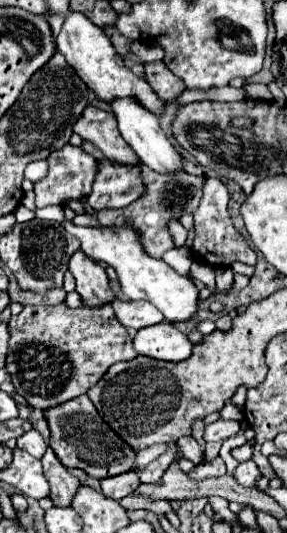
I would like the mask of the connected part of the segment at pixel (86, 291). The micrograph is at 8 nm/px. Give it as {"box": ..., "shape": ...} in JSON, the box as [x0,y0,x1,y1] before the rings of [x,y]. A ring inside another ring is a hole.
{"box":[69,251,115,309],"shape":[[[77,251],[71,257],[69,271],[73,273],[73,277],[77,281],[77,293],[81,295],[83,307],[95,309],[95,307],[103,307],[103,305],[109,305],[115,301],[105,267],[101,263],[89,259],[83,251]]]}

